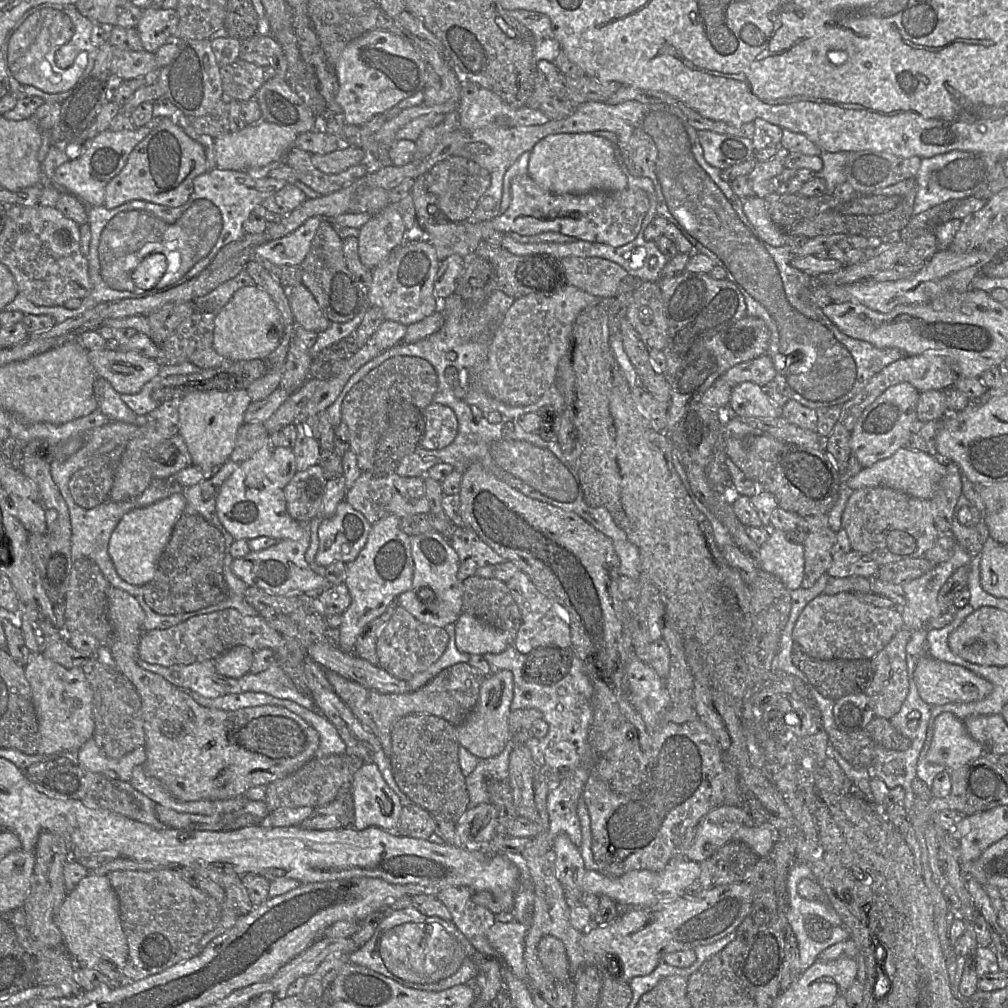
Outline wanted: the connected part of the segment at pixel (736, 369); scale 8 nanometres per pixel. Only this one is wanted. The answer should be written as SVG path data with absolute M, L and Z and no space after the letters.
M766 353L751 361L731 367L722 376L732 387L744 383L754 382L761 387L774 380L776 369L771 357Z

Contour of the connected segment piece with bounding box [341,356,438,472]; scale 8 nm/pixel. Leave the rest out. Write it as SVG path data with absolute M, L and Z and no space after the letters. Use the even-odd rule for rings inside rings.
M396 356L369 371L348 392L342 403L342 422L349 429L350 449L357 457L357 464L362 472L373 468L377 445L388 428L388 412L397 401L407 401L420 409L426 409L432 402L438 388L438 377L434 367L425 359L414 356Z

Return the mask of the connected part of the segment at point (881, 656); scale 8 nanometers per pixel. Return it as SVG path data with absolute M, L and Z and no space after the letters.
M903 628L873 659L871 665L873 678L865 690L874 711L875 717L891 719L896 715L909 693L908 671L906 662L906 646L910 640L911 632Z

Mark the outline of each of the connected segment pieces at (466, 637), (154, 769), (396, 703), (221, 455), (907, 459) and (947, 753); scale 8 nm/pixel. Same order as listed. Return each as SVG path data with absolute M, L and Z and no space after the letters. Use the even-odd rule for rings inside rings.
M462 613L455 623L456 647L469 655L498 654L510 646L509 637L476 617Z
M121 589L108 591L108 619L112 627L109 649L117 670L128 678L142 701L142 719L145 732L145 773L158 779L176 800L228 800L244 795L249 789L266 786L273 781L294 773L315 757L319 747L318 732L304 719L281 706L246 707L224 711L198 704L190 695L172 685L164 677L137 665L138 649L144 632L145 613L136 599Z
M331 670L326 671L326 677L337 696L348 706L362 725L379 739L387 757L391 755L391 729L393 725L404 716L419 714L420 705L427 704L431 700L428 696L435 691L435 689L427 689L427 685L425 685L418 690L404 694L384 694L366 688Z
M247 389L191 392L181 398L178 434L187 445L193 465L204 471L218 471L230 459L237 433L244 424L244 415L251 402Z
M906 447L897 450L891 457L870 467L863 468L847 485L853 490L866 487L886 486L919 499L931 500L938 483L946 474L946 465L925 452Z
M944 712L935 718L931 743L926 754L928 762L943 765L947 770L953 770L978 759L985 753L986 748L972 738L964 721L950 712Z

